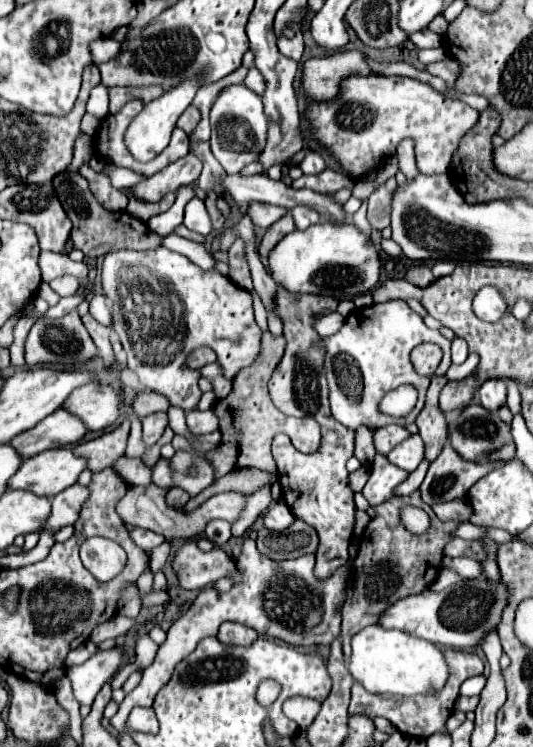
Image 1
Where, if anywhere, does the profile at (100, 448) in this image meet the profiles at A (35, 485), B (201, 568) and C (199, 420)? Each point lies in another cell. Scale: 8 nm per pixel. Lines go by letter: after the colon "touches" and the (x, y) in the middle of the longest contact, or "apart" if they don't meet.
A: touches (78, 456)
B: apart
C: apart

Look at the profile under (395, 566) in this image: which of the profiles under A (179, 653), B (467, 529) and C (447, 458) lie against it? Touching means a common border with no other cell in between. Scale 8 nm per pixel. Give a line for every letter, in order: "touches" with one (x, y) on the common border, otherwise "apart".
A: touches (342, 604)
B: touches (452, 530)
C: touches (422, 500)

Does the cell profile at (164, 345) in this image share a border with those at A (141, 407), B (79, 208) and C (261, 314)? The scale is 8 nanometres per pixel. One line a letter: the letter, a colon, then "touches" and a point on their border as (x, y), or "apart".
A: touches (158, 392)
B: touches (132, 249)
C: touches (253, 313)

